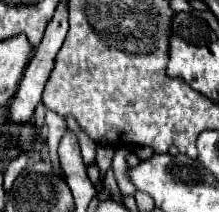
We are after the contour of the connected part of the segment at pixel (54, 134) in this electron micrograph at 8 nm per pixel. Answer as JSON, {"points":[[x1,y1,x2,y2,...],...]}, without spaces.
{"points":[[48,111,45,116,45,126,48,130,47,133,47,145,49,150,50,160,54,167,54,173,64,177,61,169,59,157,58,157,58,146,60,139,67,130,66,123,62,117,53,111]]}

